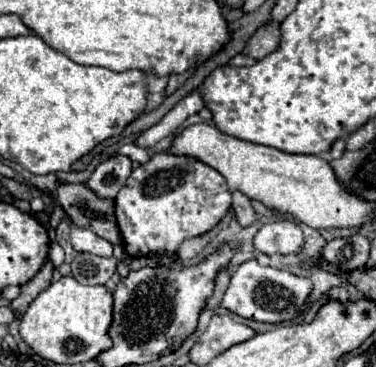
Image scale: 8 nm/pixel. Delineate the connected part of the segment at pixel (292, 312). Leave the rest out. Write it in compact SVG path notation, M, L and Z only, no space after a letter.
M248 260L234 270L222 306L228 308L230 312L236 312L242 318L258 322L286 322L298 316L310 290L312 290L310 278L302 278L288 270L272 266L260 266L256 260Z

